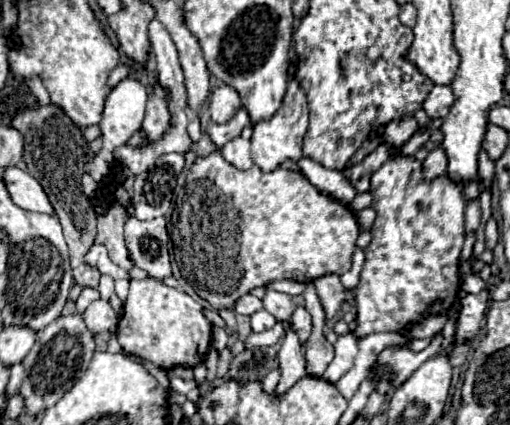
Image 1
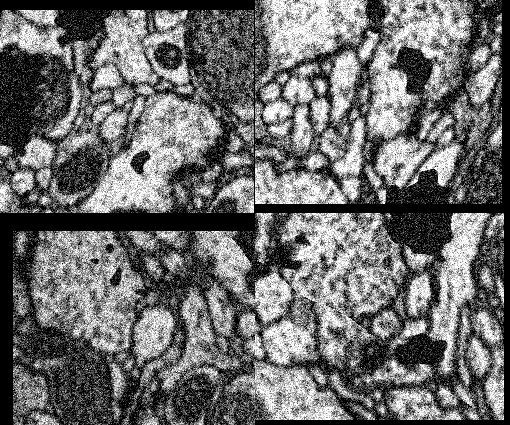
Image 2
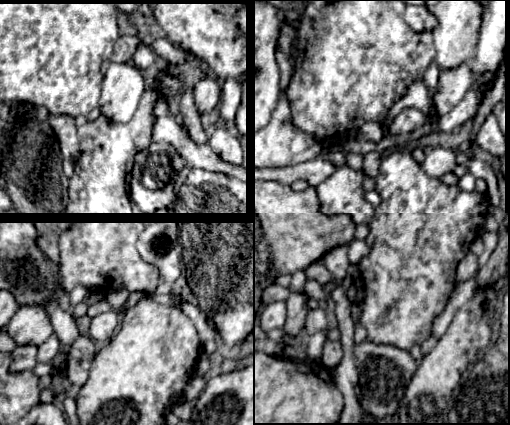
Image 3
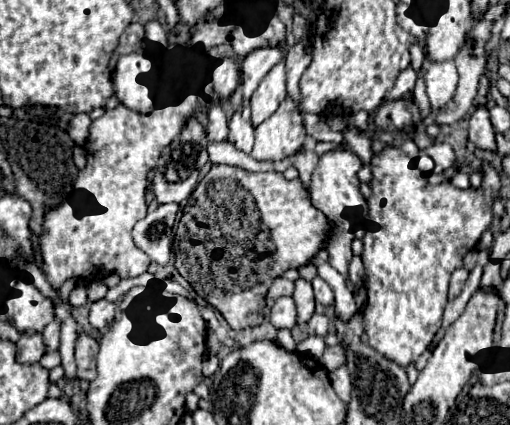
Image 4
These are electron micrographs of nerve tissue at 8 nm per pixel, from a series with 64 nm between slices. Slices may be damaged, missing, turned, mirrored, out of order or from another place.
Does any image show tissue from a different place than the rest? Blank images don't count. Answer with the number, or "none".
none

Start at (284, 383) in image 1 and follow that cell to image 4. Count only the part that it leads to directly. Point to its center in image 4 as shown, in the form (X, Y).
(305, 298)

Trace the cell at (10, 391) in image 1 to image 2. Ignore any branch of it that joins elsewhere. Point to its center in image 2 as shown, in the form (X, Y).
(43, 177)

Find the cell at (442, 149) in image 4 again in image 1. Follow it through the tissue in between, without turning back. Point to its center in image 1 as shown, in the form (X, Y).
(436, 164)

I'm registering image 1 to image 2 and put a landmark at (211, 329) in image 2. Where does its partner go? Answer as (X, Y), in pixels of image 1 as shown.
(185, 107)

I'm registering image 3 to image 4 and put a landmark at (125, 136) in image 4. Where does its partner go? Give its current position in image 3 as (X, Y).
(107, 138)

